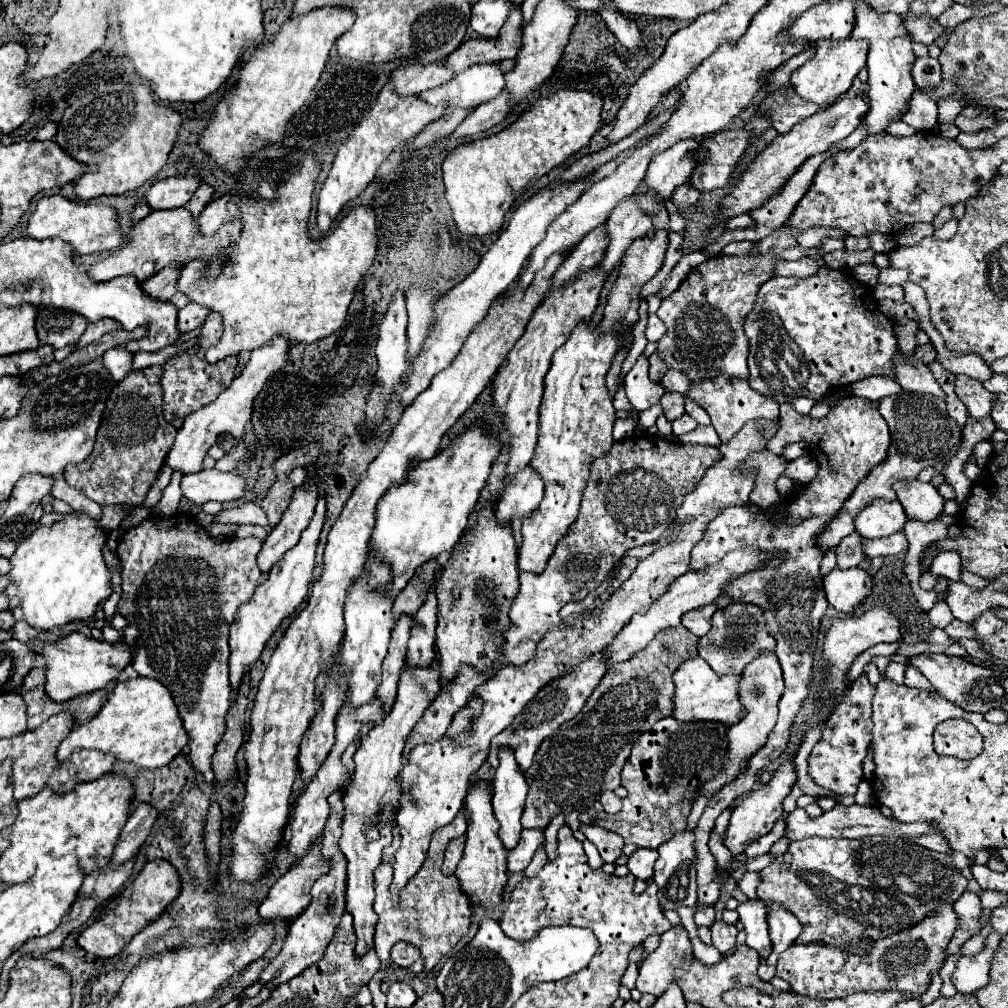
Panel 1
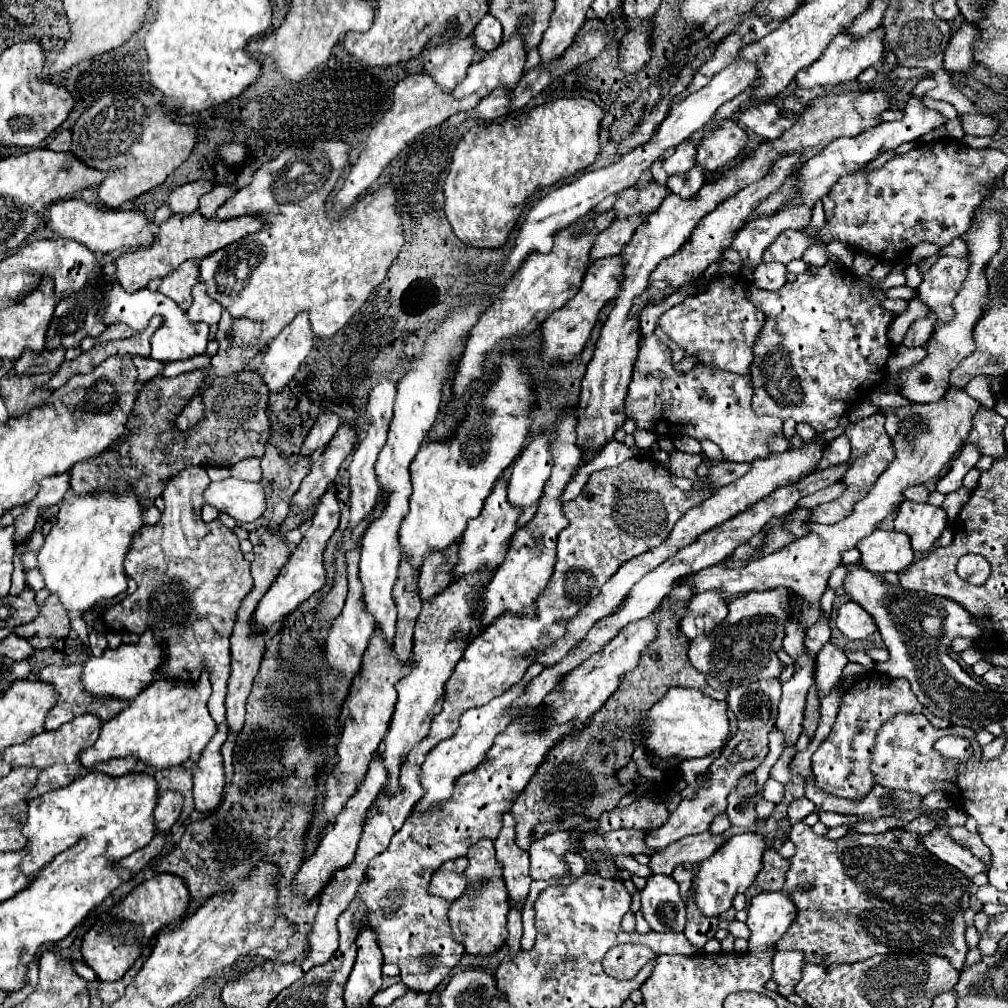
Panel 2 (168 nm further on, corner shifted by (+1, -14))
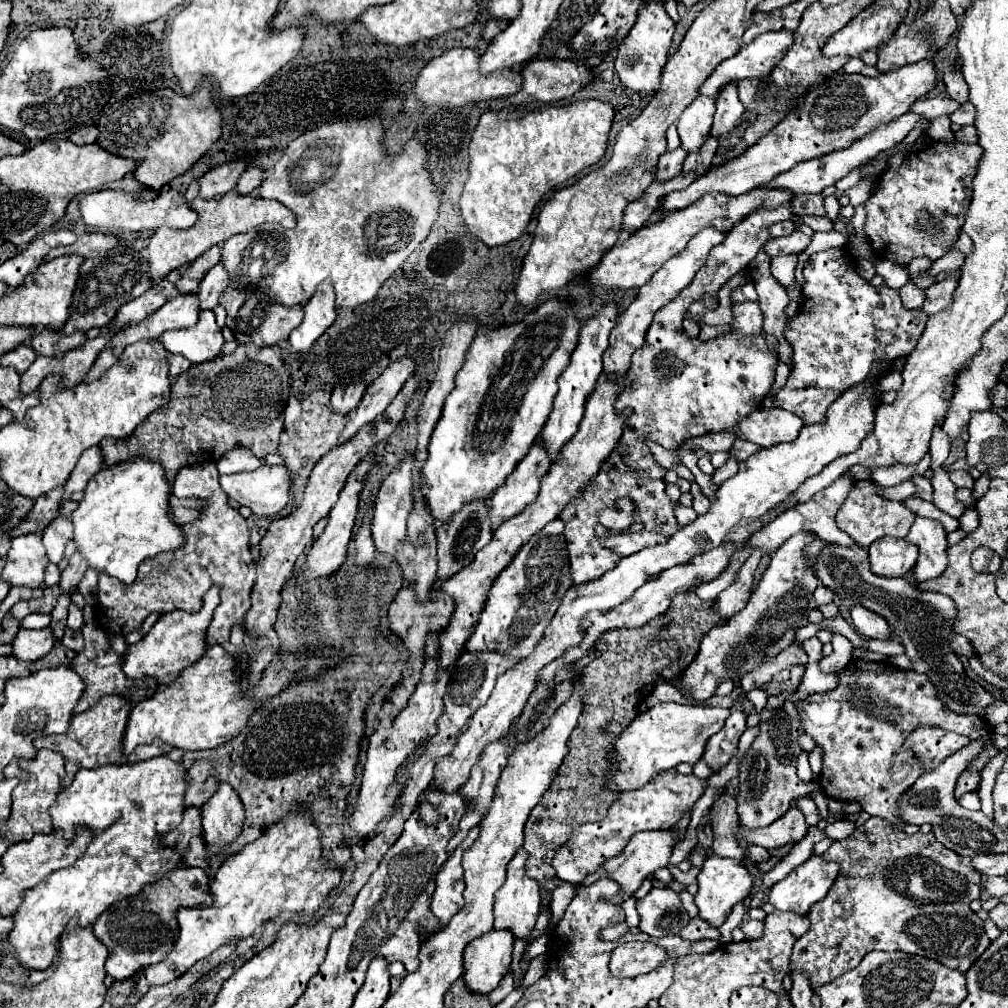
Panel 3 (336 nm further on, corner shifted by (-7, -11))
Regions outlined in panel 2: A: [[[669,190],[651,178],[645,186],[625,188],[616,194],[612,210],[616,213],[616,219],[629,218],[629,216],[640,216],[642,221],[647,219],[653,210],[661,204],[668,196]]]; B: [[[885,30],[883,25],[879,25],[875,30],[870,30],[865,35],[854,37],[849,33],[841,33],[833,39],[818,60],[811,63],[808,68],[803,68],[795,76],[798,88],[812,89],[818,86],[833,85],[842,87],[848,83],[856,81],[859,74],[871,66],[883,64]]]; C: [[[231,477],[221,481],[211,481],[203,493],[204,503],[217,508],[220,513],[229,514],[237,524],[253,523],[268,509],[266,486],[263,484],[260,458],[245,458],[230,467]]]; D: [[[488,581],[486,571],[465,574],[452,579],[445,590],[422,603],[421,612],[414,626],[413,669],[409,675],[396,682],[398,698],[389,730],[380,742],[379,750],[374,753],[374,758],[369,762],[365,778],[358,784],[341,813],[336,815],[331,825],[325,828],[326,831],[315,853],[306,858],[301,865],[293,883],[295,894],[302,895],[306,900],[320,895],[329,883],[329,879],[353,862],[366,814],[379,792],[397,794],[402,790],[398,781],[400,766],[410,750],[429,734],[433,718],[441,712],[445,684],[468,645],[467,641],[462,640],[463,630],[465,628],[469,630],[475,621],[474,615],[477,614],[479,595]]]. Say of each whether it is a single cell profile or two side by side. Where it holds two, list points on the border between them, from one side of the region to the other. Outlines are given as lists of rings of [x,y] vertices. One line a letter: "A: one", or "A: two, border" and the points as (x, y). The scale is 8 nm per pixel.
A: one
B: one
C: two, border (231, 477), (247, 479), (262, 482)
D: two, border (379, 749), (384, 768), (387, 772), (384, 790)

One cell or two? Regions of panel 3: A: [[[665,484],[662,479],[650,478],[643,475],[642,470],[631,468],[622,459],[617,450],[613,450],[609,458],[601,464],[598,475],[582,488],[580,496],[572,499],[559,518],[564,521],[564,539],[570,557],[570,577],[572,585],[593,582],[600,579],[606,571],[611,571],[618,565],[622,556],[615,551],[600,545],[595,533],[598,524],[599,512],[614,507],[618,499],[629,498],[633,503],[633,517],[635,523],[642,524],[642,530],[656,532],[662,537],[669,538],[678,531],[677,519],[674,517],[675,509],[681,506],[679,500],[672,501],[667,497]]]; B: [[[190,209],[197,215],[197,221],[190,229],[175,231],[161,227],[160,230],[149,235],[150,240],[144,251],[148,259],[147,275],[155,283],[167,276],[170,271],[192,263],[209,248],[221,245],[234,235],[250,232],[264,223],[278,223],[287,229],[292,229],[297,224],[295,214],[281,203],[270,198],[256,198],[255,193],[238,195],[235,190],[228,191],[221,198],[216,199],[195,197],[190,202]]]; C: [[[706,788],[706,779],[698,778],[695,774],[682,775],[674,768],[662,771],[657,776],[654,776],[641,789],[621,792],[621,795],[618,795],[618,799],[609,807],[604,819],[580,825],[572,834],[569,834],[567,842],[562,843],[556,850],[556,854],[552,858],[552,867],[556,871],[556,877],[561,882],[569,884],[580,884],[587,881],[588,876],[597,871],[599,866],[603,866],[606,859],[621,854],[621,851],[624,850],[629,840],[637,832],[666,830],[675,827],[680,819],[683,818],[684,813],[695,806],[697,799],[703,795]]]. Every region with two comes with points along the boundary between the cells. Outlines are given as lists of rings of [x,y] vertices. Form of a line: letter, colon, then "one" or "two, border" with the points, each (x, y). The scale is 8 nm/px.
A: one
B: one
C: one

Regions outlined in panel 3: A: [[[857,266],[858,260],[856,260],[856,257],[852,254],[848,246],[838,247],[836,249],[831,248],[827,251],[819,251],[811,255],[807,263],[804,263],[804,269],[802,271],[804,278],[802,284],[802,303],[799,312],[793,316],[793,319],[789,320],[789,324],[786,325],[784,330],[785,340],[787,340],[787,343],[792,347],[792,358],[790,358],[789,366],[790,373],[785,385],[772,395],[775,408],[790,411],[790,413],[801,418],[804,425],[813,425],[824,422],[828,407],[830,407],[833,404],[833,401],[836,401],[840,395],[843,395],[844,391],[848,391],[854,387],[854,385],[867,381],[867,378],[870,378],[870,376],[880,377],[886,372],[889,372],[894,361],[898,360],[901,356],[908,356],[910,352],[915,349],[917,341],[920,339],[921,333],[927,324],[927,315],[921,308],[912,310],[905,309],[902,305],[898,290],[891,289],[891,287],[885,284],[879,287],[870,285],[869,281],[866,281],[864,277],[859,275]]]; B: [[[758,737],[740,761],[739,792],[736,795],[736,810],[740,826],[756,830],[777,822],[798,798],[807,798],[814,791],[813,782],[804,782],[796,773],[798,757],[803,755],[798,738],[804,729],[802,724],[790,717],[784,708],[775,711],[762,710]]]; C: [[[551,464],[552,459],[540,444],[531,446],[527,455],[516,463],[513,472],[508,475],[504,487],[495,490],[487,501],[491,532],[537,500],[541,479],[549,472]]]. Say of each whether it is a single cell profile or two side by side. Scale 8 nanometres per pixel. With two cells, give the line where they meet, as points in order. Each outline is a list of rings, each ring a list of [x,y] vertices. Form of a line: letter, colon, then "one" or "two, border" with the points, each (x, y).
A: one
B: one
C: one

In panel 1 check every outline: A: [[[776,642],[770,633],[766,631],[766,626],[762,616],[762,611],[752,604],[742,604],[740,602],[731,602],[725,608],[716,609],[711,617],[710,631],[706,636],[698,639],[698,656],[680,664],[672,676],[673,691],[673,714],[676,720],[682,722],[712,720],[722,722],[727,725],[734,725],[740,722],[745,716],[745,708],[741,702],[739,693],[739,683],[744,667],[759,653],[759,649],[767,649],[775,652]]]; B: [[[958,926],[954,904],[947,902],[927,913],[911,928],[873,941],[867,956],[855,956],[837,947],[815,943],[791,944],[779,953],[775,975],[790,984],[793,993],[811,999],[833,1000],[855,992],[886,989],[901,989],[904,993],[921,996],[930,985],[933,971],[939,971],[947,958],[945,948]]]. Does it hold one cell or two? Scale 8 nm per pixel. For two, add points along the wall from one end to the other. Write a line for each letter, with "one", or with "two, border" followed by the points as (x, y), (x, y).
A: two, border (698, 655), (718, 674), (737, 672), (740, 675)
B: one

